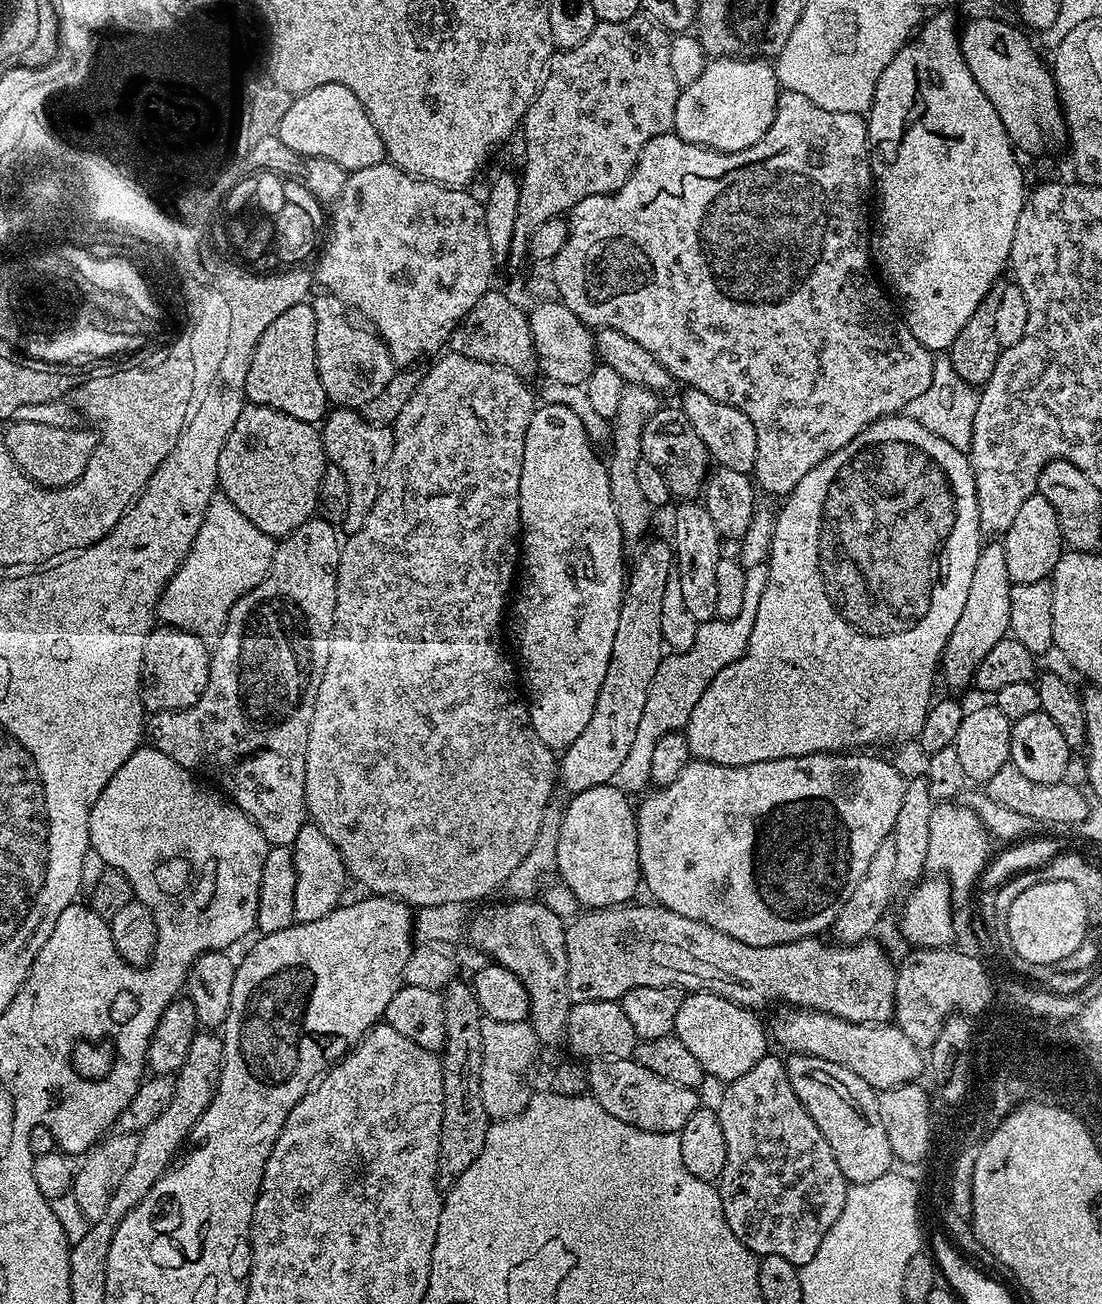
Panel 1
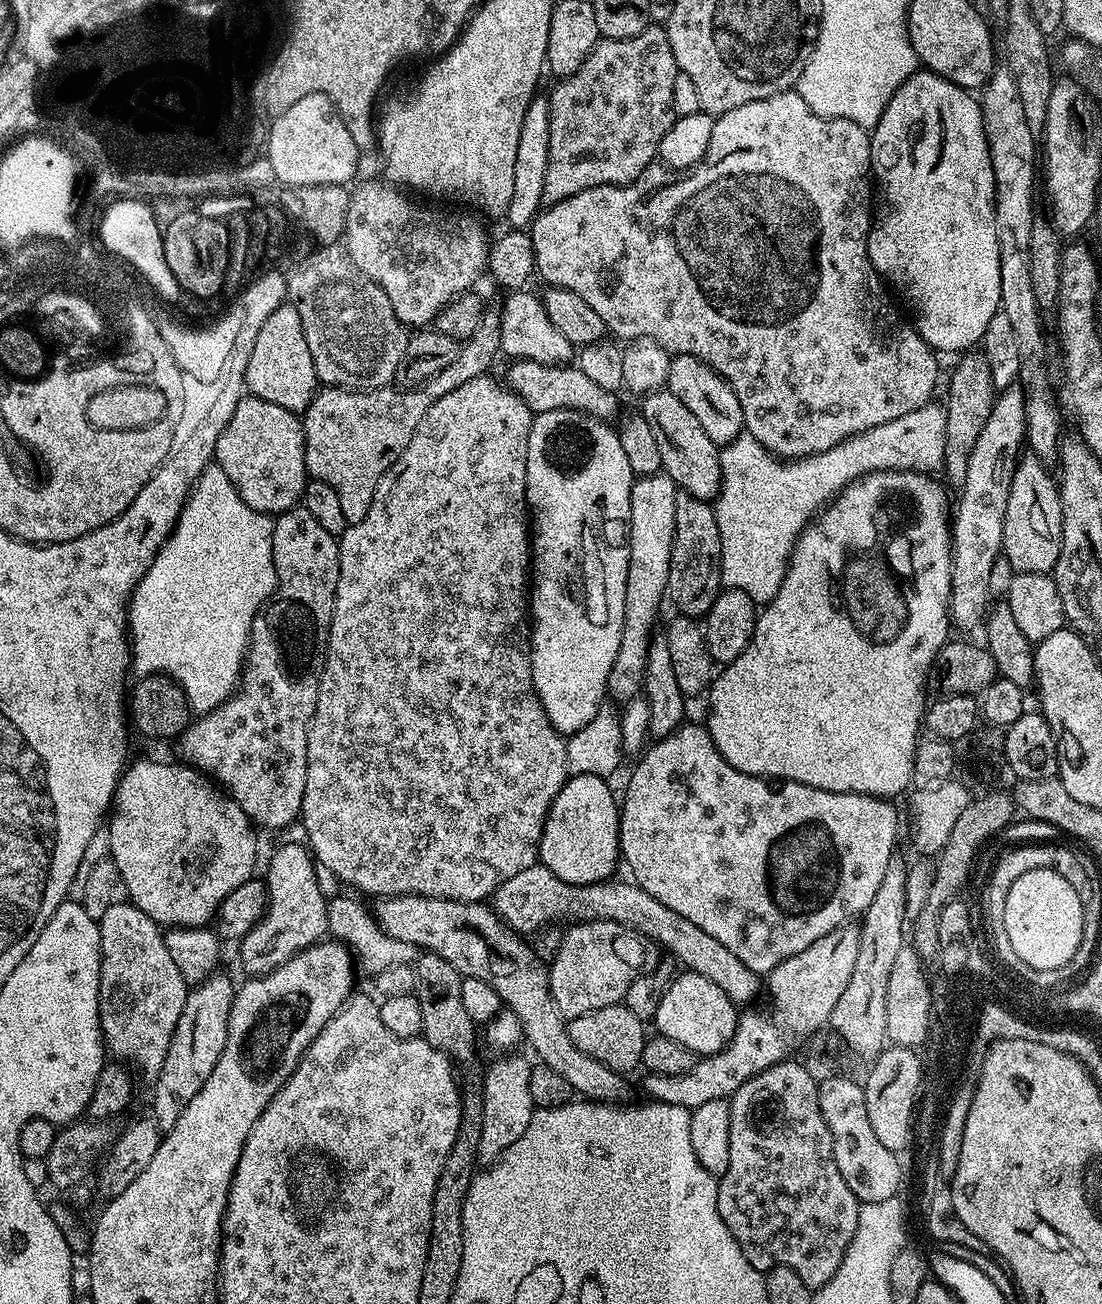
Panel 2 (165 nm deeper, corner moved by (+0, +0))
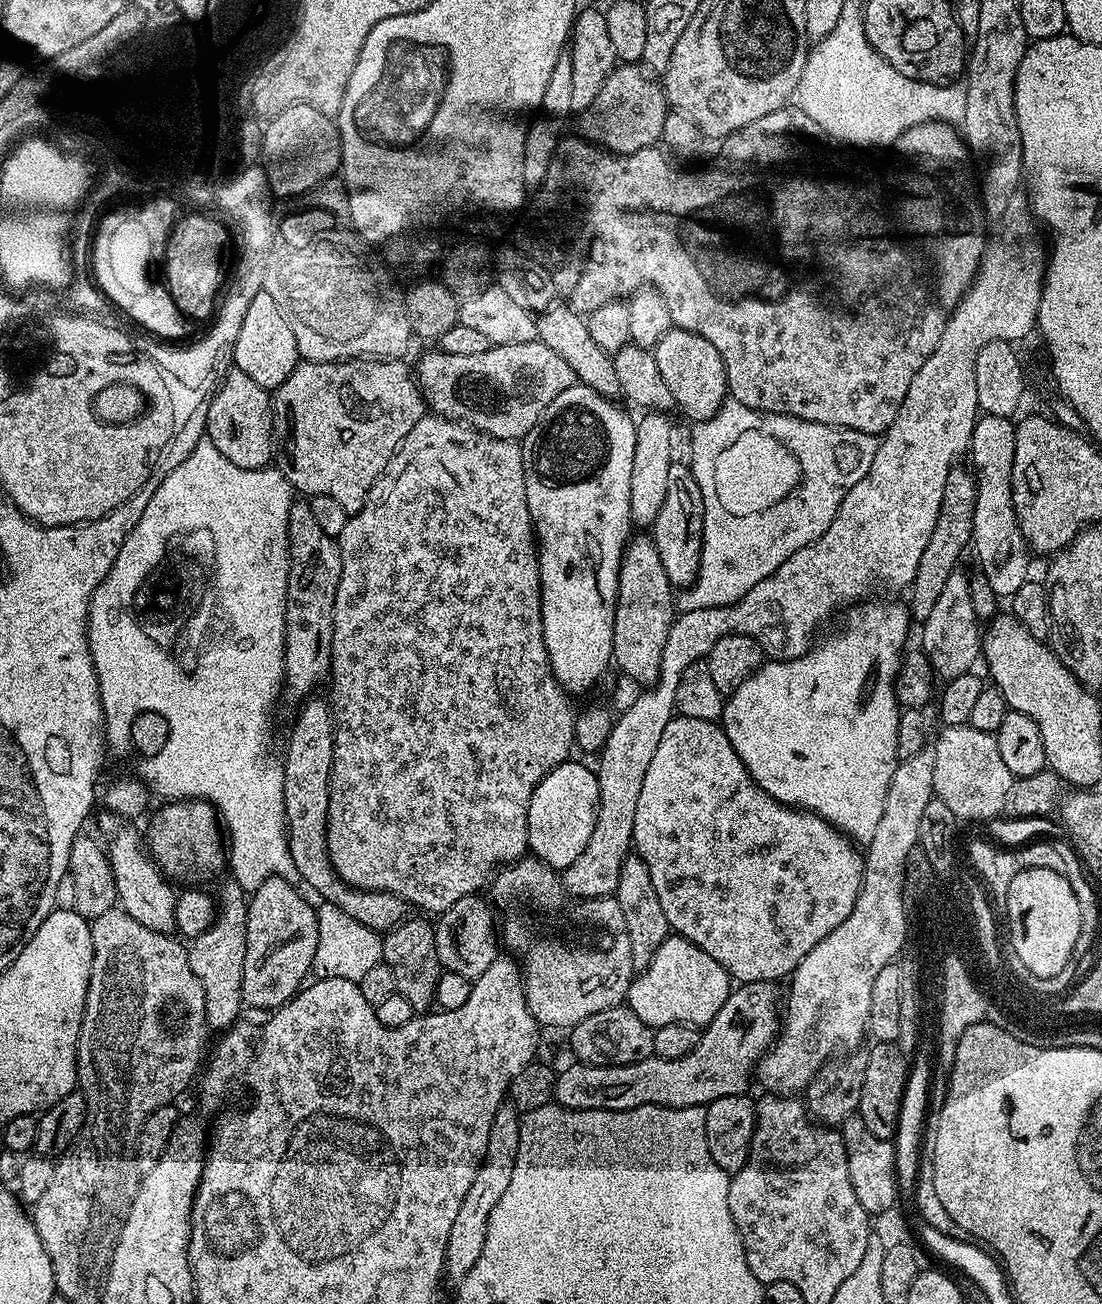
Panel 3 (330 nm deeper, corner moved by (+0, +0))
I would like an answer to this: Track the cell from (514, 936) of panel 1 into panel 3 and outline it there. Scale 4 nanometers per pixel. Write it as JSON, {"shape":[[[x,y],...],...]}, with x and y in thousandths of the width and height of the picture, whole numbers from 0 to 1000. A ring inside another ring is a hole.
{"shape":[[[279,535],[271,541],[272,547],[265,555],[265,562],[261,564],[261,574],[256,580],[258,590],[258,623],[261,631],[261,648],[263,658],[270,664],[273,676],[280,678],[295,693],[302,693],[321,704],[328,710],[344,716],[358,712],[368,705],[368,691],[356,684],[331,684],[328,681],[319,681],[309,675],[301,666],[298,657],[298,613],[299,603],[298,595],[301,592],[303,578],[301,544],[299,538]]]}

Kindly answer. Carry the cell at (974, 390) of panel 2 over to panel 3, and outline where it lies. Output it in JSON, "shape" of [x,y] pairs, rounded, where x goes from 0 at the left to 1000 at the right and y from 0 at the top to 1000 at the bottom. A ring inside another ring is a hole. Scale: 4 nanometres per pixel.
{"shape":[[[865,357],[858,367],[858,373],[855,373],[855,388],[851,388],[851,400],[848,400],[848,410],[844,410],[844,416],[840,416],[840,422],[837,422],[837,428],[833,430],[833,437],[829,440],[823,452],[822,465],[827,475],[838,477],[844,474],[844,468],[848,468],[848,462],[851,462],[862,440],[868,438],[871,426],[882,416],[884,403],[884,385],[886,384],[886,366],[877,358]]]}

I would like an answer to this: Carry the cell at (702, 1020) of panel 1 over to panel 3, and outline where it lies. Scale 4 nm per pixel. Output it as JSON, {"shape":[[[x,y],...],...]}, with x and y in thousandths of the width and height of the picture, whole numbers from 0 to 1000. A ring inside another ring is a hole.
{"shape":[[[613,716],[597,725],[597,732],[590,735],[590,741],[578,748],[581,749],[574,755],[573,752],[569,755],[568,770],[593,790],[605,785],[641,787],[655,775],[655,768],[659,768],[662,760],[661,745],[652,741],[641,729]]]}

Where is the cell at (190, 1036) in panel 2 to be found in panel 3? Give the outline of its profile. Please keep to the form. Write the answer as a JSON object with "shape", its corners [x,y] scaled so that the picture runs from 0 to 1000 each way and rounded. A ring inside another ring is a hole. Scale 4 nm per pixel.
{"shape":[[[204,674],[196,694],[196,706],[170,725],[172,744],[185,760],[185,784],[190,789],[206,790],[215,785],[220,774],[220,744],[223,735],[225,691],[221,681],[212,674]]]}

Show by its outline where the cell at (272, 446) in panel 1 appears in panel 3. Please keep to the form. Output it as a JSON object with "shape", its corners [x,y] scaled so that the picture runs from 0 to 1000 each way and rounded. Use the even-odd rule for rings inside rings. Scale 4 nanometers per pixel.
{"shape":[[[211,281],[189,309],[187,334],[205,348],[205,351],[209,351],[209,354],[212,354],[212,357],[244,358],[249,353],[249,320],[244,298],[234,296],[234,293]]]}

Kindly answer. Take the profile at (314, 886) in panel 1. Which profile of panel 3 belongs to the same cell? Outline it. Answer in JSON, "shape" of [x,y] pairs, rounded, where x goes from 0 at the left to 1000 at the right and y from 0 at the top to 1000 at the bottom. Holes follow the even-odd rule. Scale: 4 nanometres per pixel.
{"shape":[[[247,672],[228,685],[223,707],[223,735],[218,760],[224,772],[226,770],[229,773],[242,775],[254,773],[272,760],[284,745],[283,738],[289,725],[288,697],[279,694],[279,689],[272,683],[270,679]]]}

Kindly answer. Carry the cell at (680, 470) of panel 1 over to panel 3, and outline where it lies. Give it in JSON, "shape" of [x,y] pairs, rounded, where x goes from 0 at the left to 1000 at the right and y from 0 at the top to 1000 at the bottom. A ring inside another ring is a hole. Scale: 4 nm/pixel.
{"shape":[[[485,260],[466,265],[451,264],[437,271],[409,273],[398,268],[388,270],[376,279],[386,311],[395,318],[427,325],[435,331],[456,337],[475,338],[488,321],[510,302],[524,294],[521,284],[505,269]]]}

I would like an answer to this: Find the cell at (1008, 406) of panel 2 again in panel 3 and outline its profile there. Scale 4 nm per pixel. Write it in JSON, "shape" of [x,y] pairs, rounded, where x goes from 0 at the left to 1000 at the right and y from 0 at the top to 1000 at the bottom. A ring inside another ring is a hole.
{"shape":[[[868,437],[862,440],[862,444],[855,452],[851,462],[848,462],[848,468],[844,468],[844,474],[837,477],[838,482],[838,494],[837,499],[842,502],[846,508],[847,516],[859,523],[869,520],[869,517],[885,513],[891,503],[891,479],[884,468],[884,462],[880,459],[879,439]]]}

